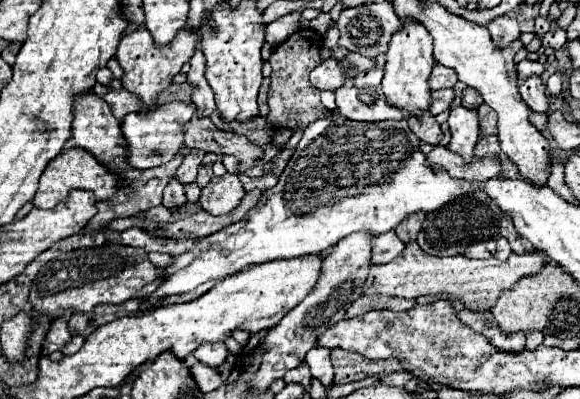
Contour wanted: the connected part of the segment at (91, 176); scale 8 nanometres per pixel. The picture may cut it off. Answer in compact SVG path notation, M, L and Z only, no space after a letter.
M69 144L67 148L61 150L61 154L57 158L53 158L47 164L45 172L41 174L33 204L37 208L53 208L59 204L59 200L67 200L71 190L91 190L97 200L109 200L121 186L123 186L123 178L117 172L113 172L105 164L101 164L91 152Z

